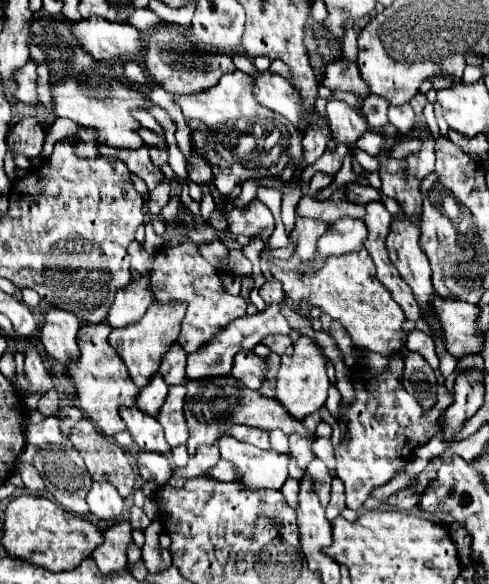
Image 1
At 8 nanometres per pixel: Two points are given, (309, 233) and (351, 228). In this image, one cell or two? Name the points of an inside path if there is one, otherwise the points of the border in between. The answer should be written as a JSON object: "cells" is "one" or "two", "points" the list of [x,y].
{"cells":"two","points":[[309,269],[309,266],[314,256],[318,254],[317,243],[319,237],[321,237],[321,235],[323,235],[324,232],[326,232],[328,224]]}

